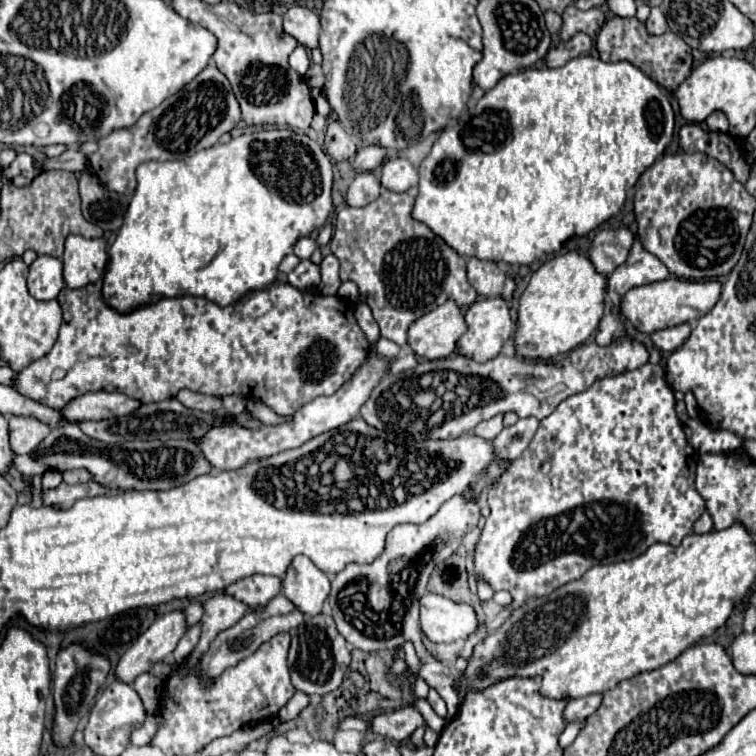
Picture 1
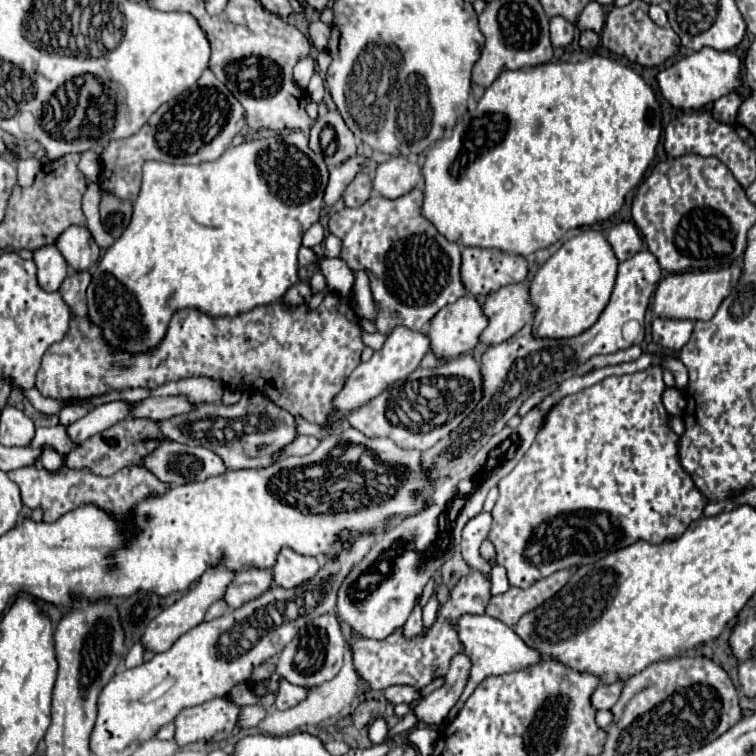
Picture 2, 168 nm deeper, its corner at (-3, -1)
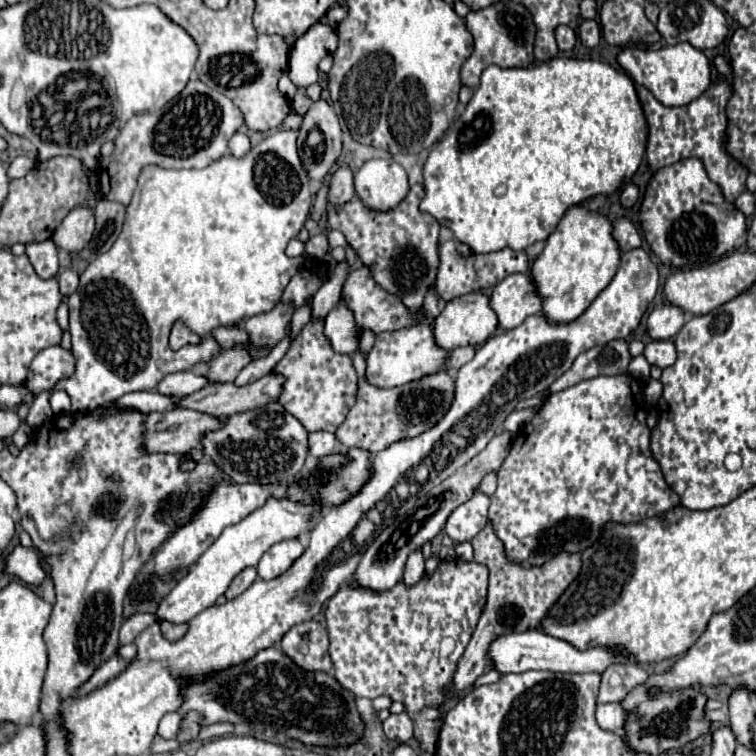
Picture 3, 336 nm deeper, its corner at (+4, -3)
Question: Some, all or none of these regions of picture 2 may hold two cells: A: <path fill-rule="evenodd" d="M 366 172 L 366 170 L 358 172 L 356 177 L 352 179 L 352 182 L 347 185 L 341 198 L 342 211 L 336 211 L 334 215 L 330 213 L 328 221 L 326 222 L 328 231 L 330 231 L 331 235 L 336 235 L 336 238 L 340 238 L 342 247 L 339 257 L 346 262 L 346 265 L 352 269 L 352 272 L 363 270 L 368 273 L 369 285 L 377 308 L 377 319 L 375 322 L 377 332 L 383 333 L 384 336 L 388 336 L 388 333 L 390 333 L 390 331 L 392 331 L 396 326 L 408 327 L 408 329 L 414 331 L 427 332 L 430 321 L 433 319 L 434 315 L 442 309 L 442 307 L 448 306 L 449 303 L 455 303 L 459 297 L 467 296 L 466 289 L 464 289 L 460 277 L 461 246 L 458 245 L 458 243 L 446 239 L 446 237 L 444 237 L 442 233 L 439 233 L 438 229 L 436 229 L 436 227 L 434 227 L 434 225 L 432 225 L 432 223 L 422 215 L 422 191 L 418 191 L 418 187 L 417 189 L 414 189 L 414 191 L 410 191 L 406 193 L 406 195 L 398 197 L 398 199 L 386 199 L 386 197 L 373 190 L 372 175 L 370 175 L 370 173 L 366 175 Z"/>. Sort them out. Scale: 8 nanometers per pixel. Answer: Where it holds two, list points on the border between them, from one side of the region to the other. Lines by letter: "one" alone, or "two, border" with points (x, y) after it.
A: two, border (373, 190), (369, 197), (359, 206), (342, 205)

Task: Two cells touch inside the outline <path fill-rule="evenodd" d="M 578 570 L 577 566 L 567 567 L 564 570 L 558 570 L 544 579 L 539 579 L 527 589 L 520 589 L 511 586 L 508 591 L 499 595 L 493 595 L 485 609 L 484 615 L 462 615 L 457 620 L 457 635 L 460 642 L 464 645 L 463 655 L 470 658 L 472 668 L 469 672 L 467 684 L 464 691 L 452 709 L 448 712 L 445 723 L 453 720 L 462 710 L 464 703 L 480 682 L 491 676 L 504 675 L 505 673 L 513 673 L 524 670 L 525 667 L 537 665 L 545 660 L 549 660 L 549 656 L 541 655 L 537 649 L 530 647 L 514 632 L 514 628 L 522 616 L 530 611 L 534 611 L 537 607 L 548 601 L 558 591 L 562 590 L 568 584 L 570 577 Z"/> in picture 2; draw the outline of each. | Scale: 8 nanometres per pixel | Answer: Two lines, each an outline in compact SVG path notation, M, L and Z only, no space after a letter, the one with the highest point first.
M577 566L558 570L544 579L539 579L527 589L511 586L505 593L492 596L485 614L515 628L522 616L534 611L562 590L577 570Z
M462 615L460 620L457 620L457 635L459 635L460 642L464 645L463 655L470 658L472 668L469 672L467 684L465 684L464 691L452 709L448 712L445 723L453 720L462 710L464 703L480 682L491 676L504 675L505 673L513 673L524 670L525 667L537 665L545 660L549 660L549 656L541 655L537 649L530 647L514 632L514 628L508 626L496 618L489 617L489 615Z

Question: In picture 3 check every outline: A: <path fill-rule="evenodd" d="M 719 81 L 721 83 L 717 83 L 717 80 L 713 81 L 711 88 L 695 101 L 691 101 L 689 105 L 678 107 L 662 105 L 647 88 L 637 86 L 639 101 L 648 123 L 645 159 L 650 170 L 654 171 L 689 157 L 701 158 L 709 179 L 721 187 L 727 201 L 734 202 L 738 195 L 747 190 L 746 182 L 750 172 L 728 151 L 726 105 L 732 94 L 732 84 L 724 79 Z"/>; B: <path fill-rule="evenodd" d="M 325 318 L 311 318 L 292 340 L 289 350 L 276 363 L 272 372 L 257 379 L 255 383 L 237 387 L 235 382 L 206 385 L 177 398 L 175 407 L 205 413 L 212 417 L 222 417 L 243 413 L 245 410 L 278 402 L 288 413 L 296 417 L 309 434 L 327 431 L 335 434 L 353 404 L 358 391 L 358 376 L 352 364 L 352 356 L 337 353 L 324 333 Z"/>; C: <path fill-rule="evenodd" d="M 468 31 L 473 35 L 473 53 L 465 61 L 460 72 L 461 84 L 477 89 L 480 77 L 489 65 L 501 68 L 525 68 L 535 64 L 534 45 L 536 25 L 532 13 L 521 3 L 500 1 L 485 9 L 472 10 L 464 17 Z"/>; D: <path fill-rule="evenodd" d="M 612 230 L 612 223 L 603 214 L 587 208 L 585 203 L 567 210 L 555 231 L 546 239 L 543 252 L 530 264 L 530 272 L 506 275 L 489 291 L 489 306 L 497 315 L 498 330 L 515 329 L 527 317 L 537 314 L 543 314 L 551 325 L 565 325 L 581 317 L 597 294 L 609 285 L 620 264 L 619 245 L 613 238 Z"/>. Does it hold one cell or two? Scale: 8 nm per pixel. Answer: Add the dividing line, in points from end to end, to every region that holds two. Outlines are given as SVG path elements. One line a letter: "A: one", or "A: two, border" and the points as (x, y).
A: one
B: two, border (272, 372), (277, 372), (283, 378), (277, 398), (278, 401)
C: one
D: two, border (529, 273), (534, 290), (541, 301), (542, 313)

